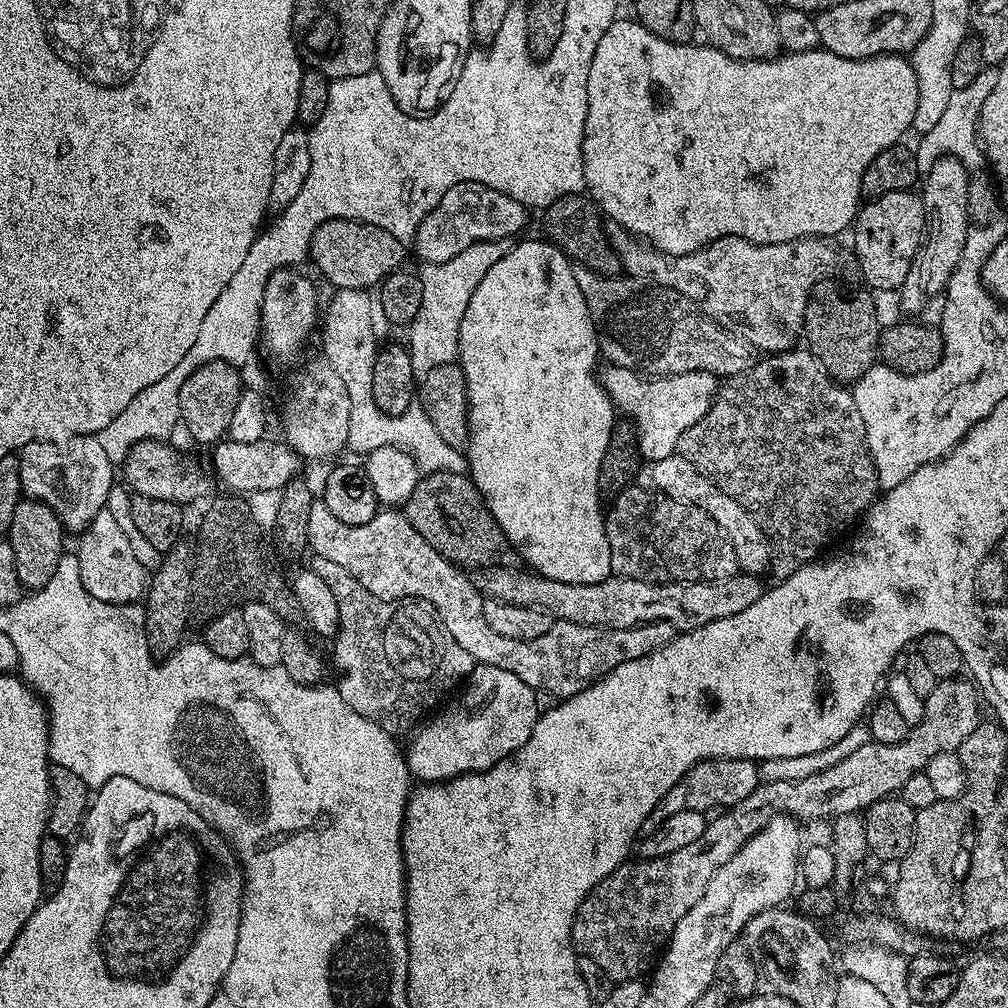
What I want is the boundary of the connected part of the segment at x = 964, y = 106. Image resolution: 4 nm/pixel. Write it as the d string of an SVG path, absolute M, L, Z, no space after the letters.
M988 66L978 74L978 78L974 78L974 82L970 82L970 86L953 90L942 119L919 137L920 145L915 145L916 161L921 173L928 172L930 166L934 166L934 162L943 156L958 158L958 162L962 162L969 173L979 172L985 167L984 146L980 142L980 115L986 98L990 98L990 90L994 90L995 81L996 68Z

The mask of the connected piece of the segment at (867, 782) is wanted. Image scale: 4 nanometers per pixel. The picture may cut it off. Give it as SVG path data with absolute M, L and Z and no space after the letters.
M971 679L937 680L932 693L924 697L922 722L911 725L907 738L902 742L897 744L866 743L858 747L858 750L849 757L842 758L836 765L830 766L824 772L802 778L801 781L768 784L762 782L742 802L713 815L716 817L708 820L702 838L698 838L690 846L685 846L682 850L674 850L674 854L669 856L659 856L653 860L640 858L637 859L637 864L632 864L633 862L620 864L605 880L598 882L594 890L590 890L590 894L576 912L572 923L572 947L579 955L594 958L594 962L598 962L598 966L602 966L604 973L614 982L641 979L645 975L643 972L647 973L657 963L658 953L662 946L667 945L672 932L681 918L688 913L690 906L694 906L694 902L702 898L707 884L718 868L725 866L726 862L729 862L736 852L742 850L742 846L746 845L756 832L766 827L768 820L774 814L780 813L791 816L797 822L804 822L804 820L828 819L831 821L833 818L848 818L853 814L863 813L864 809L874 802L899 793L906 778L910 778L916 772L925 771L930 758L934 758L934 754L956 752L962 746L962 742L966 742L966 738L970 738L970 734L974 734L974 730L982 723L980 704L982 708L978 689Z

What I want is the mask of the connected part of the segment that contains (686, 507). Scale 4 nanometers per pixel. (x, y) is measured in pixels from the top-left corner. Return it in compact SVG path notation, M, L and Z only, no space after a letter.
M629 486L615 493L612 505L607 505L604 518L606 538L610 542L610 566L617 576L645 580L651 584L693 584L694 582L714 582L730 578L740 572L738 554L734 554L734 542L700 508L693 504L683 504L680 500L671 500L661 492L651 492L645 488Z

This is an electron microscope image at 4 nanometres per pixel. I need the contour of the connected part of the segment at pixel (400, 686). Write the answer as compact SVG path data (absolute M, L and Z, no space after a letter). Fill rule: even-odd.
M313 555L311 559L311 572L318 574L318 578L330 586L330 594L334 594L334 602L338 602L340 628L331 641L330 664L336 667L340 677L334 680L334 687L342 694L350 710L362 714L362 718L370 718L370 722L389 732L393 738L399 737L399 732L411 733L456 683L459 685L471 676L474 667L472 656L466 654L458 642L454 642L452 635L444 629L440 617L433 612L431 604L425 604L423 600L374 598L374 594L362 586L359 578L350 574L350 570L342 570L338 562L330 562L330 558L318 555Z

